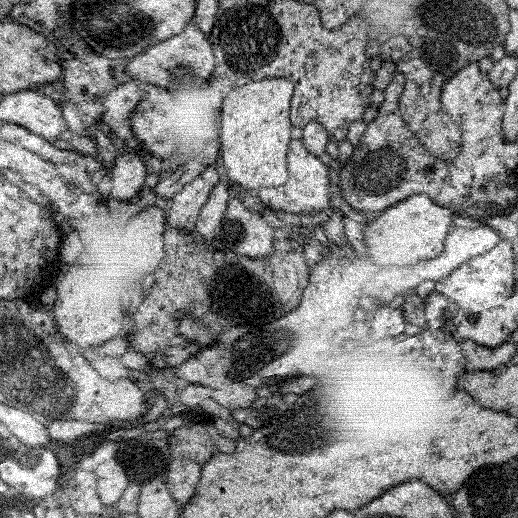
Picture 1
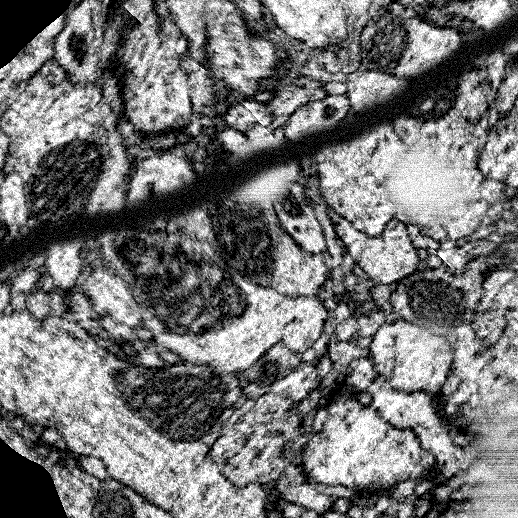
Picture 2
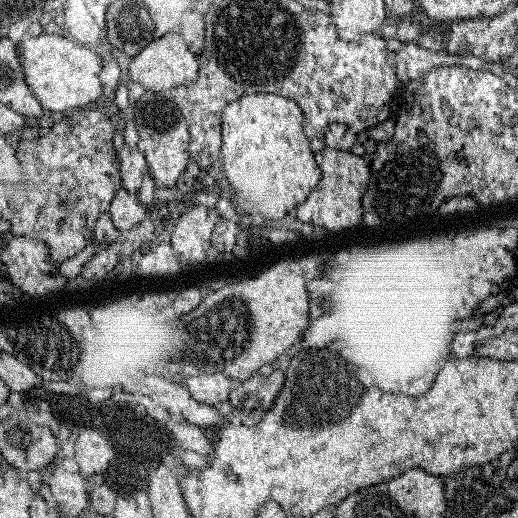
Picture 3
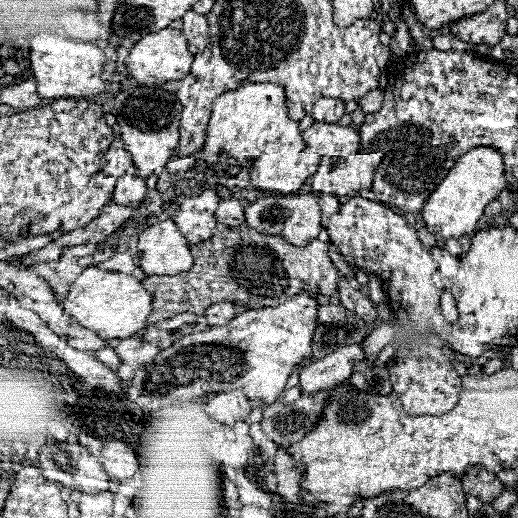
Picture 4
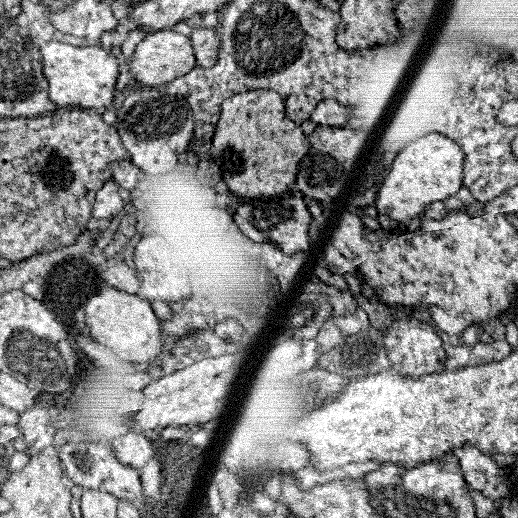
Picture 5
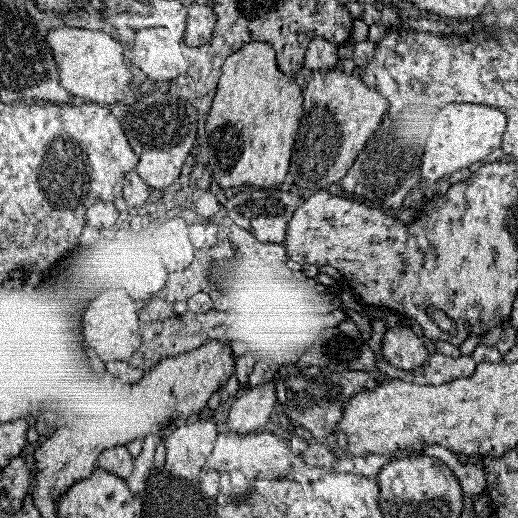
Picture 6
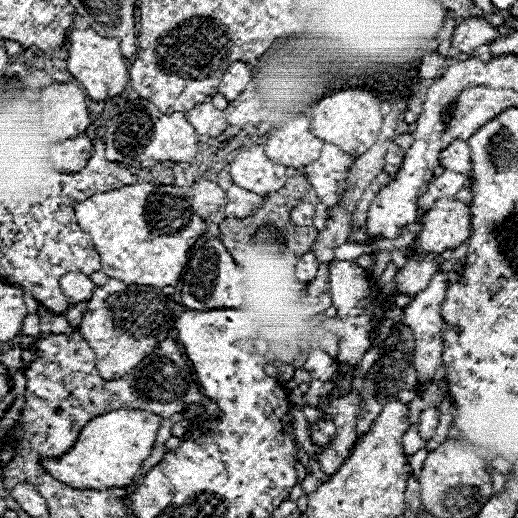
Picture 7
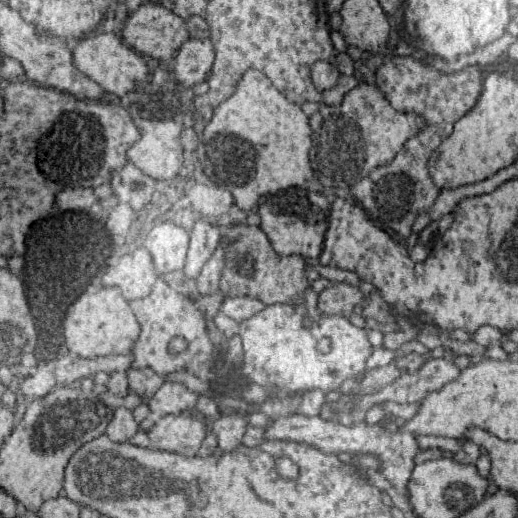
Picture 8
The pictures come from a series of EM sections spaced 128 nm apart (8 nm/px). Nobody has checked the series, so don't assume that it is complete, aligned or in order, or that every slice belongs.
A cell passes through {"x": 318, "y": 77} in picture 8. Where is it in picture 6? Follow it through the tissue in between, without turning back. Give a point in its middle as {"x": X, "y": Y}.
{"x": 321, "y": 54}

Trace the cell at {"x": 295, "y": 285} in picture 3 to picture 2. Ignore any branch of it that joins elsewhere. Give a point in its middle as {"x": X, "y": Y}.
{"x": 198, "y": 311}

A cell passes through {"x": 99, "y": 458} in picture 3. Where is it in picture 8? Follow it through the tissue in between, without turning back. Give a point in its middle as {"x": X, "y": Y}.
{"x": 123, "y": 426}

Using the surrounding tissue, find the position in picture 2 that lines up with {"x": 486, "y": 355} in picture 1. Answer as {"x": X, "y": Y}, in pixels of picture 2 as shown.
{"x": 297, "y": 483}

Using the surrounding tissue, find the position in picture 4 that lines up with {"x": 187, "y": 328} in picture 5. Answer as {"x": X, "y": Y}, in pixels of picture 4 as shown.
{"x": 180, "y": 299}

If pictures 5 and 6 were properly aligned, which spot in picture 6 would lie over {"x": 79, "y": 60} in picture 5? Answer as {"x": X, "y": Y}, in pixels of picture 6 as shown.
{"x": 79, "y": 47}

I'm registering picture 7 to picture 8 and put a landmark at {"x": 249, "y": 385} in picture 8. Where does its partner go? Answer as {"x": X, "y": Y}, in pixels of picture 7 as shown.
{"x": 383, "y": 275}

